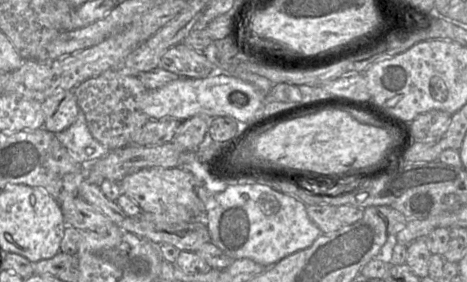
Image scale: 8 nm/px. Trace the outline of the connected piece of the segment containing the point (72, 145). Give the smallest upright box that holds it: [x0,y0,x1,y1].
[55,110,110,164]

